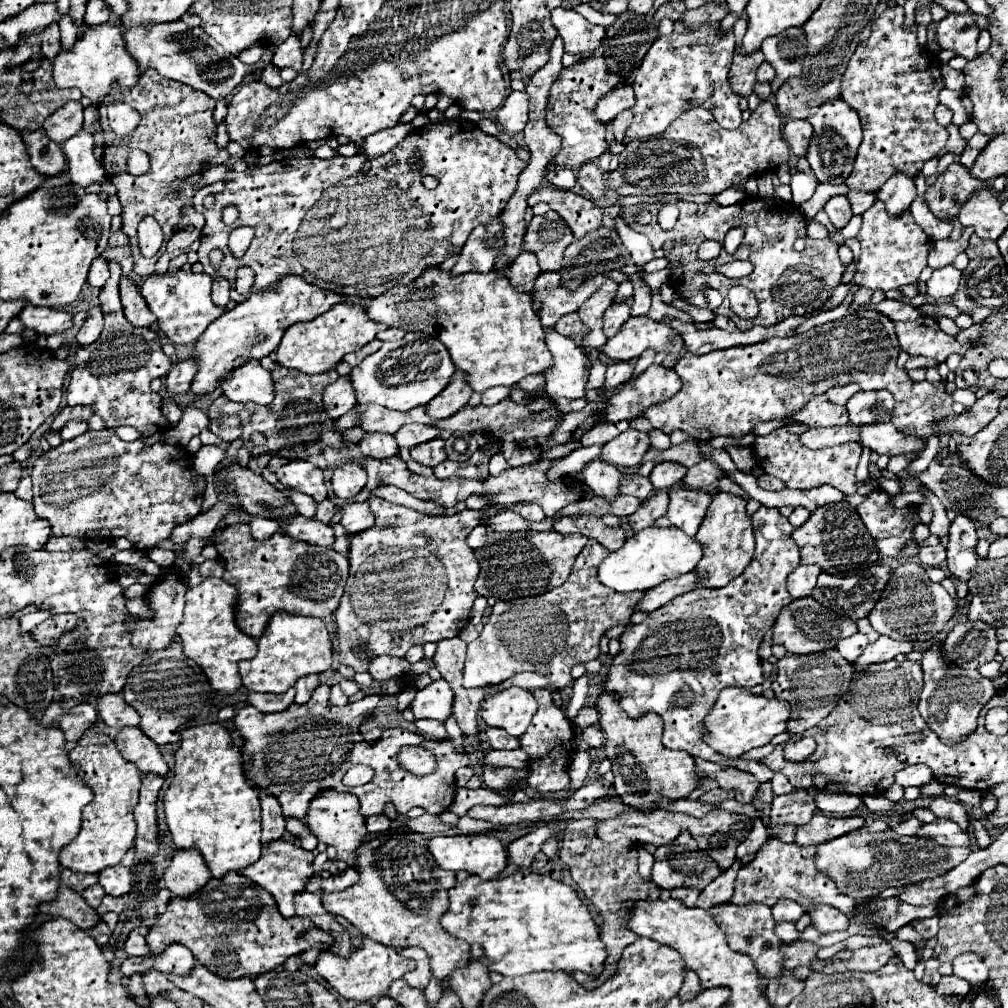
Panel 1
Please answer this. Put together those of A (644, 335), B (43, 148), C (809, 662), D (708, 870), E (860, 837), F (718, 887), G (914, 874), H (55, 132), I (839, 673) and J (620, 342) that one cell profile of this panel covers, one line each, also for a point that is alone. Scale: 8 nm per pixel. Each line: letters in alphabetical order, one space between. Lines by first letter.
A J
B
C I
D
E G
F
H

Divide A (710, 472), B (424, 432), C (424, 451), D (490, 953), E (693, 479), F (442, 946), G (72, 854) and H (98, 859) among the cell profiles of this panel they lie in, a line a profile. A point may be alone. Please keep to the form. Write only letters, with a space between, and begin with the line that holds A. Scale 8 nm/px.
A E
B
C
D
F
G H

